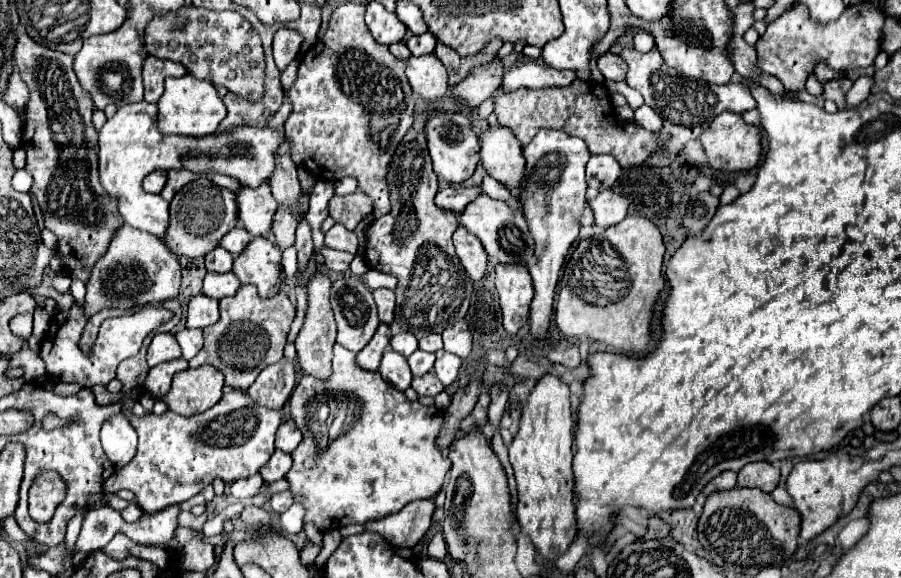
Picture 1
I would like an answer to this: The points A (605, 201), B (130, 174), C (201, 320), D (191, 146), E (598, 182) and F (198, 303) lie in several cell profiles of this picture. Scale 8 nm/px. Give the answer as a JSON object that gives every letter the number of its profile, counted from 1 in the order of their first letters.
{"A":1,"B":2,"C":3,"D":2,"E":4,"F":3}

